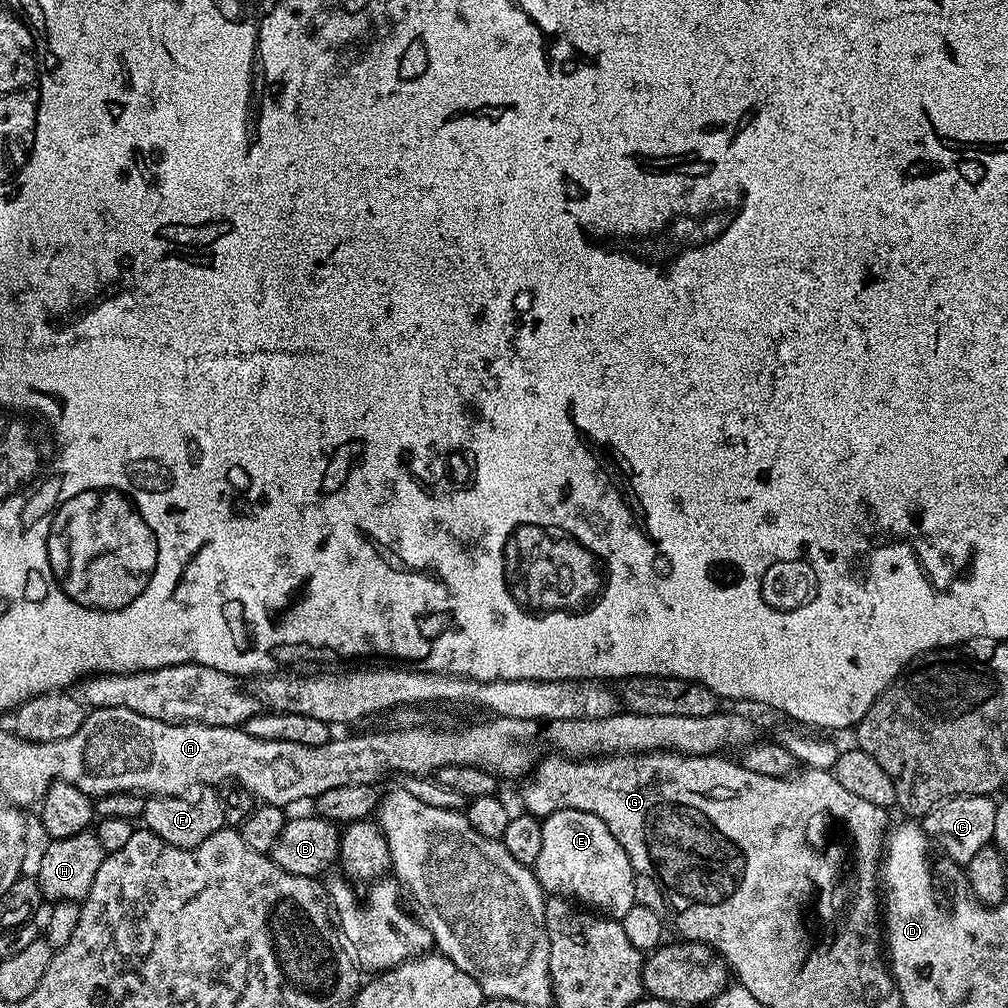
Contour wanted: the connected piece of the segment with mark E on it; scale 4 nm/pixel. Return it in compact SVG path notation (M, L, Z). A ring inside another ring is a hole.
M554 810L554 814L540 820L540 825L542 850L538 853L538 862L534 866L534 871L545 893L571 898L609 918L624 916L626 910L636 905L634 882L637 871L633 868L630 858L626 858L626 850L618 846L618 838L610 834L602 818L594 818L594 814L586 814L586 810Z

